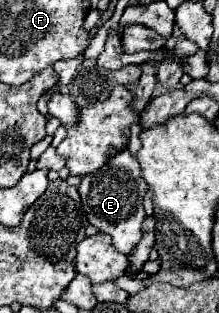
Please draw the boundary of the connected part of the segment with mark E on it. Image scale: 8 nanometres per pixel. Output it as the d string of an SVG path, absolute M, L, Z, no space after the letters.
M127 148L109 158L109 162L105 162L105 168L107 170L97 170L93 174L83 176L79 184L83 210L93 226L97 226L101 232L113 238L113 246L119 252L131 254L133 246L141 238L141 222L145 220L143 198L147 192L147 184L141 176L139 164L135 162L135 158Z

